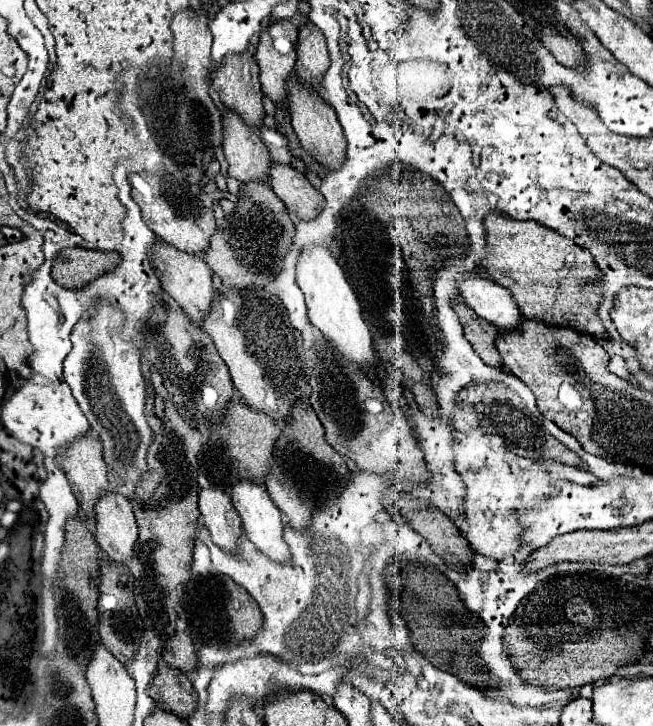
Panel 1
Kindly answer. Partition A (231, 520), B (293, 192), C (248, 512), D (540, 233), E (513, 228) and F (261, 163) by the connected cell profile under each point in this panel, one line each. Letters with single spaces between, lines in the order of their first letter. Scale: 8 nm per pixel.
A
B
C
D E
F

